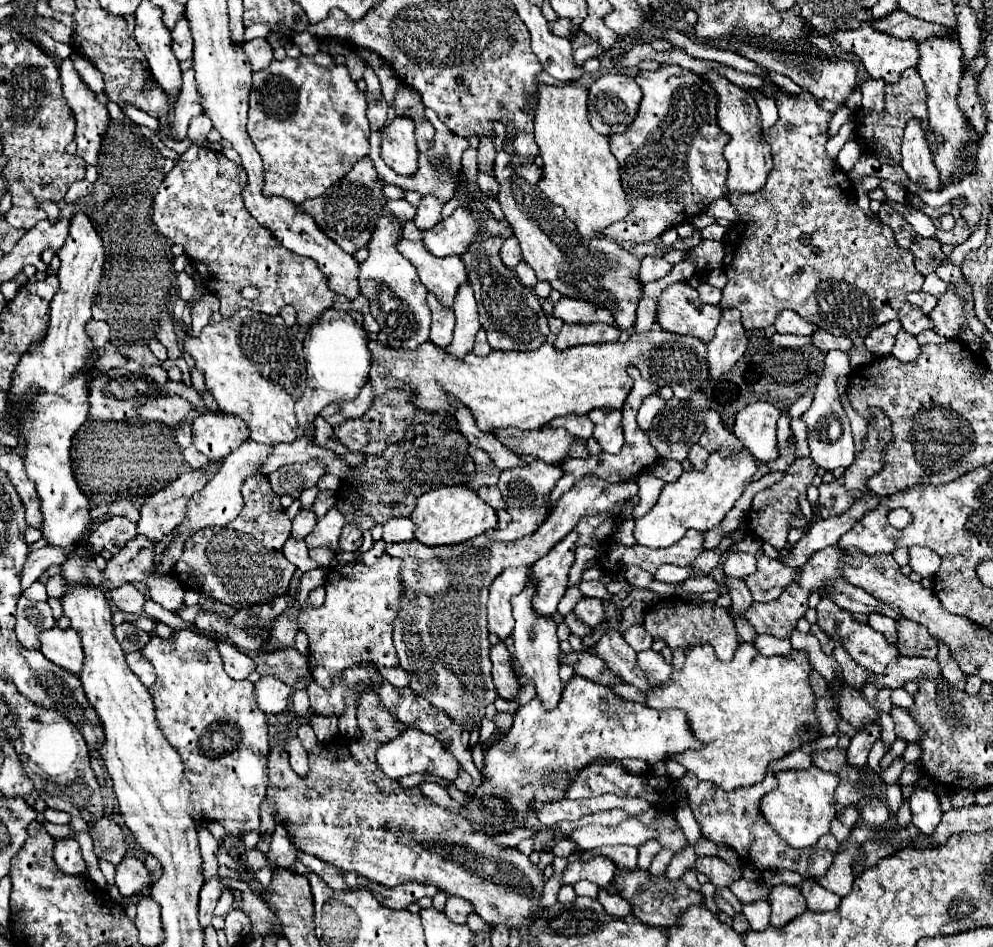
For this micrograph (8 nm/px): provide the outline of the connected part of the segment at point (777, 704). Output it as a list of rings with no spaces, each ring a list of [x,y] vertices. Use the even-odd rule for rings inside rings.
[[[740,643],[734,659],[724,663],[710,645],[698,645],[686,651],[684,669],[674,671],[668,685],[648,691],[648,707],[686,711],[692,733],[706,747],[700,751],[690,749],[670,759],[684,765],[698,779],[732,791],[760,783],[768,763],[782,759],[804,743],[824,737],[814,713],[816,695],[810,687],[812,671],[806,651],[794,649],[788,657],[764,657],[754,645]]]

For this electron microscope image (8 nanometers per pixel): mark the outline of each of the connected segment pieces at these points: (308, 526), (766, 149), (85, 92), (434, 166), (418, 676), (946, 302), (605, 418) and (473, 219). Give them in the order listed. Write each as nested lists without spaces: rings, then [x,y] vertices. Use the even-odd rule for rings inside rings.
[[[300,509],[298,515],[292,519],[292,537],[294,539],[304,539],[316,525],[316,517],[312,509]]]
[[[710,71],[706,75],[700,75],[702,79],[706,79],[712,89],[718,95],[718,125],[730,135],[730,143],[724,149],[724,157],[728,161],[730,173],[726,179],[726,187],[730,191],[740,191],[740,193],[754,193],[758,191],[770,169],[772,169],[772,155],[770,155],[770,145],[764,141],[762,137],[762,127],[760,127],[760,111],[756,107],[756,101],[748,95],[746,89],[730,83],[726,77],[722,77],[716,71]]]
[[[64,59],[60,63],[60,81],[62,81],[62,89],[64,89],[64,97],[68,101],[68,105],[72,107],[74,111],[74,117],[76,117],[76,137],[74,141],[66,147],[68,153],[72,155],[78,155],[82,157],[88,165],[96,165],[98,163],[98,155],[100,155],[100,145],[102,145],[102,139],[104,139],[104,133],[108,129],[108,121],[110,121],[110,115],[108,115],[108,109],[104,105],[100,105],[96,101],[96,93],[90,91],[82,79],[78,77],[76,69],[74,69],[74,63],[72,59]]]
[[[426,109],[426,119],[434,125],[436,129],[436,135],[434,135],[434,145],[432,149],[428,149],[426,153],[418,153],[418,171],[412,175],[412,177],[398,177],[396,171],[392,171],[382,159],[380,159],[380,131],[372,133],[370,137],[370,157],[378,169],[378,175],[386,181],[386,183],[392,183],[392,185],[398,185],[400,189],[406,189],[406,191],[416,191],[418,195],[424,195],[424,193],[432,193],[436,195],[436,199],[444,205],[448,203],[454,193],[456,193],[456,181],[458,181],[458,175],[462,171],[462,163],[460,163],[460,157],[462,153],[470,147],[468,145],[468,139],[464,137],[458,137],[456,133],[452,133],[448,127],[442,125],[442,121],[436,117],[436,113],[432,109]]]
[[[588,475],[576,485],[572,485],[572,489],[560,497],[552,515],[540,525],[536,533],[528,537],[520,537],[512,541],[512,545],[500,545],[500,541],[488,541],[484,533],[460,545],[426,547],[418,541],[388,543],[386,553],[402,559],[400,577],[402,577],[404,597],[400,601],[396,619],[392,621],[392,639],[400,659],[400,667],[410,675],[408,687],[416,691],[416,695],[422,695],[424,699],[428,699],[434,707],[448,713],[448,717],[460,723],[466,731],[480,727],[486,715],[486,707],[494,703],[494,699],[498,697],[496,687],[492,683],[492,673],[490,673],[492,663],[490,663],[490,643],[488,643],[488,629],[486,629],[486,601],[488,601],[490,583],[508,567],[520,567],[520,565],[532,567],[534,561],[544,557],[560,539],[564,539],[566,533],[570,533],[584,515],[606,513],[634,495],[638,495],[638,487],[634,481],[630,481],[630,485],[628,483],[612,485],[596,475]]]
[[[950,285],[948,291],[938,299],[938,305],[934,307],[934,311],[928,315],[934,325],[936,325],[936,333],[948,339],[954,339],[960,333],[960,327],[966,325],[964,319],[964,303],[962,299],[956,295],[954,287]]]
[[[594,409],[588,413],[588,417],[594,421],[594,437],[600,443],[602,451],[606,453],[620,453],[624,445],[622,435],[622,411],[618,409]]]
[[[458,207],[448,219],[440,221],[434,229],[424,231],[424,245],[436,257],[446,255],[464,255],[468,245],[476,237],[498,235],[502,239],[512,237],[512,227],[508,223],[498,221],[494,215],[482,217],[480,213],[472,213],[472,209]]]

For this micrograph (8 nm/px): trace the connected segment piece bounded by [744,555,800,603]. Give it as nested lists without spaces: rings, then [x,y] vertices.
[[[762,555],[758,559],[756,573],[752,577],[744,577],[744,583],[752,593],[754,601],[766,603],[776,599],[782,593],[782,589],[794,579],[796,573],[800,573],[800,569],[790,569],[784,563]]]

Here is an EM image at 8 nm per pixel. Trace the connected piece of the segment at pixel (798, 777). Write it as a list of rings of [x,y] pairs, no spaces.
[[[808,767],[802,771],[780,771],[776,773],[778,777],[778,787],[770,791],[762,803],[762,815],[764,819],[772,825],[776,833],[788,845],[800,849],[800,847],[812,847],[822,835],[830,831],[830,823],[836,817],[836,807],[834,807],[834,789],[838,787],[838,777],[834,773],[826,773],[818,767]]]

